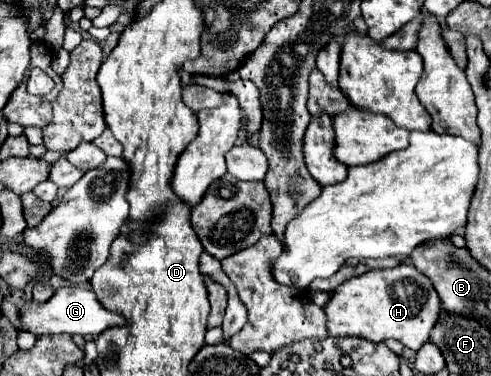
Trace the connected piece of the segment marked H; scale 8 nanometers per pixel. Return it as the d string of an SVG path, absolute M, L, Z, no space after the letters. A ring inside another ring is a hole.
M407 263L393 269L373 269L345 281L335 289L331 301L325 305L327 329L331 337L351 335L365 337L375 343L381 343L383 339L397 339L413 351L429 341L431 329L439 321L441 311L441 299L431 279Z

